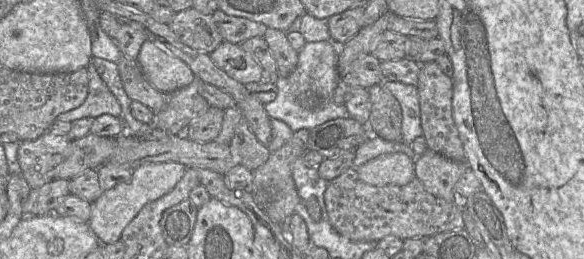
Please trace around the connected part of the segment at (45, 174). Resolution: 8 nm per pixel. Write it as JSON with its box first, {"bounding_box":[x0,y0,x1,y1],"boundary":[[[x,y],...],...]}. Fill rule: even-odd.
{"bounding_box":[18,131,72,189],"boundary":[[[49,131],[34,140],[24,140],[18,149],[18,162],[31,189],[51,182],[54,169],[65,159],[72,140]]]}

